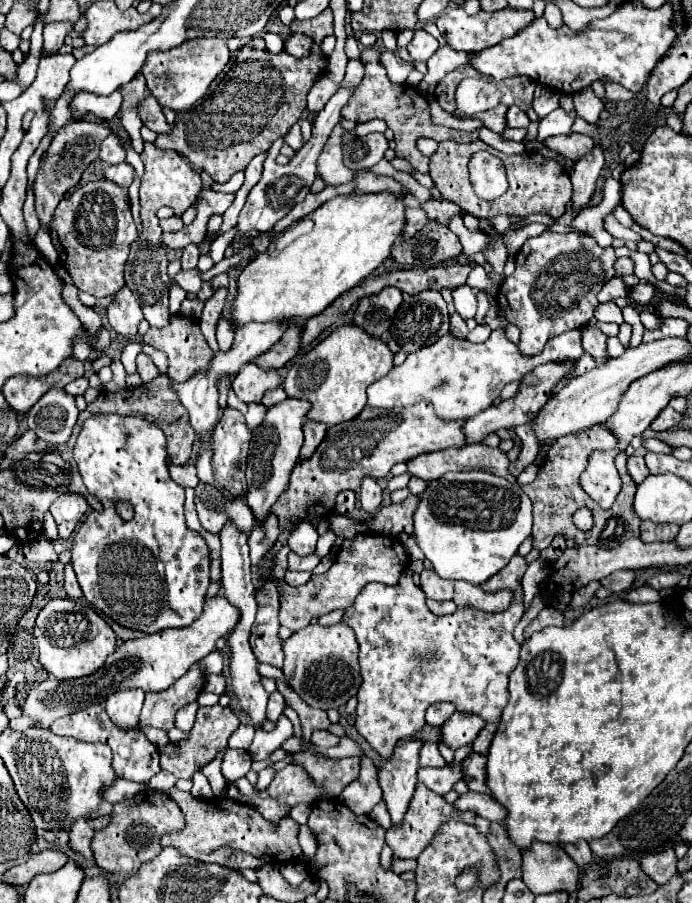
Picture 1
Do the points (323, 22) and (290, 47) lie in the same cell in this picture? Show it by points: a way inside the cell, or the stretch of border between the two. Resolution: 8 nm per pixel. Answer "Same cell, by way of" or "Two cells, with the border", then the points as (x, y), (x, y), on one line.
Two cells, with the border (292, 32), (304, 34), (310, 37), (310, 39), (313, 39), (313, 49)

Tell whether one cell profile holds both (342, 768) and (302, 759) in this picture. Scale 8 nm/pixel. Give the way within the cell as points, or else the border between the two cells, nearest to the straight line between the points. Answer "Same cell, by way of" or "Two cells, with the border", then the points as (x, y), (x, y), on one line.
Same cell, by way of (321, 771)

